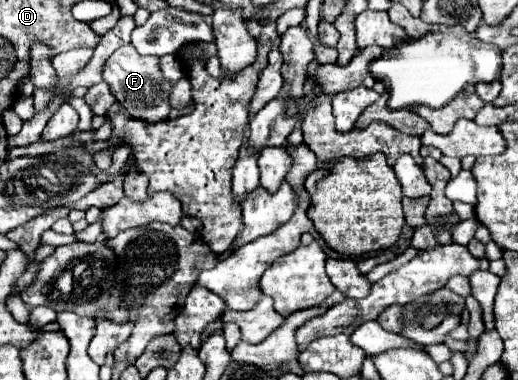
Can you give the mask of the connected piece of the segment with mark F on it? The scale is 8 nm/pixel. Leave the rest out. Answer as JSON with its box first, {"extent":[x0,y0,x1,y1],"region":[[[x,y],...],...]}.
{"extent":[102,44,168,122],"region":[[[132,44],[122,46],[106,60],[102,78],[110,84],[110,88],[114,88],[118,102],[128,112],[134,112],[134,118],[144,122],[162,122],[168,118],[168,80],[162,78],[156,56],[142,56]]]}

